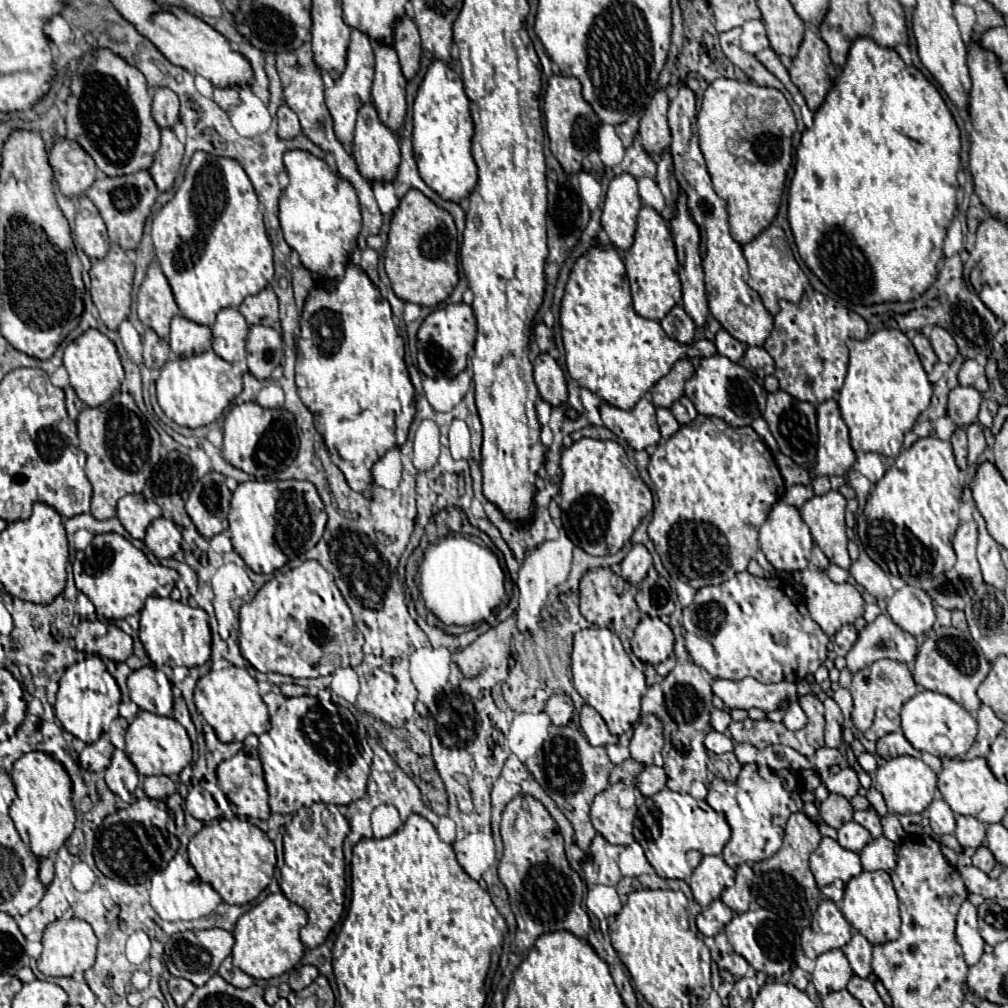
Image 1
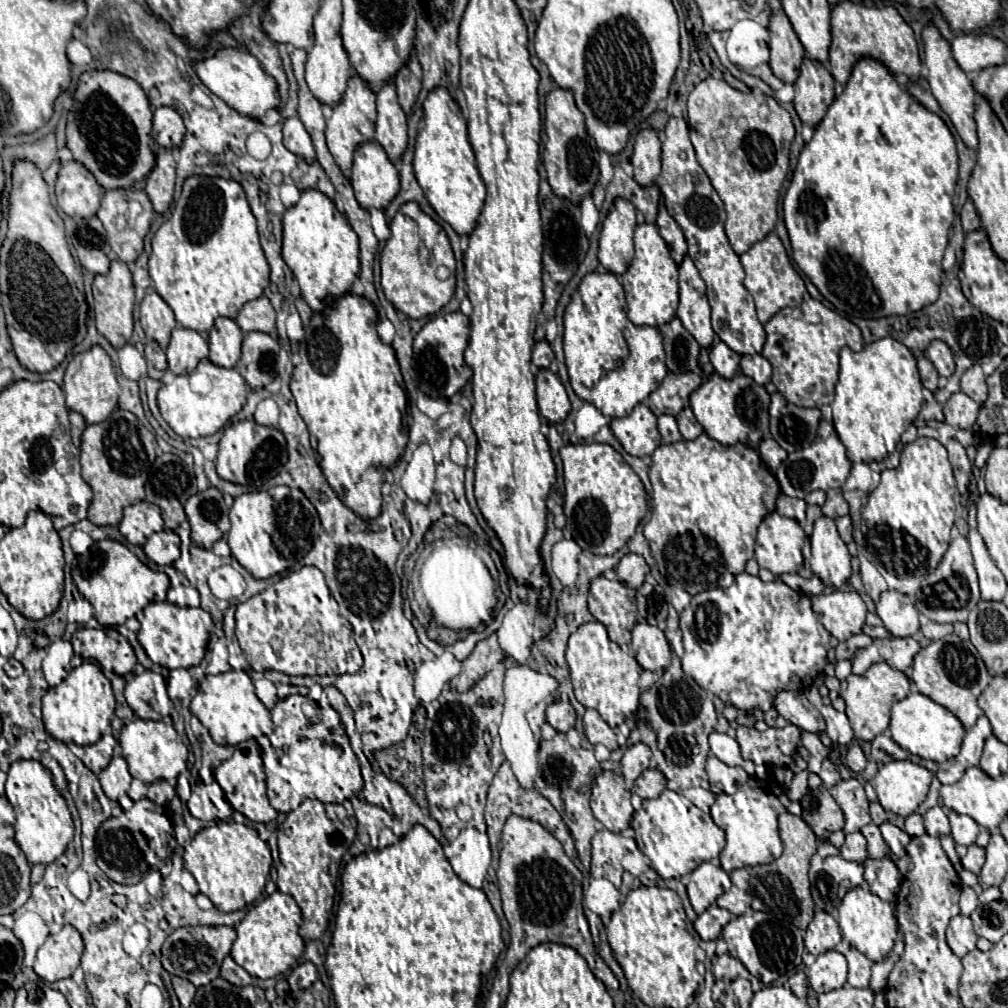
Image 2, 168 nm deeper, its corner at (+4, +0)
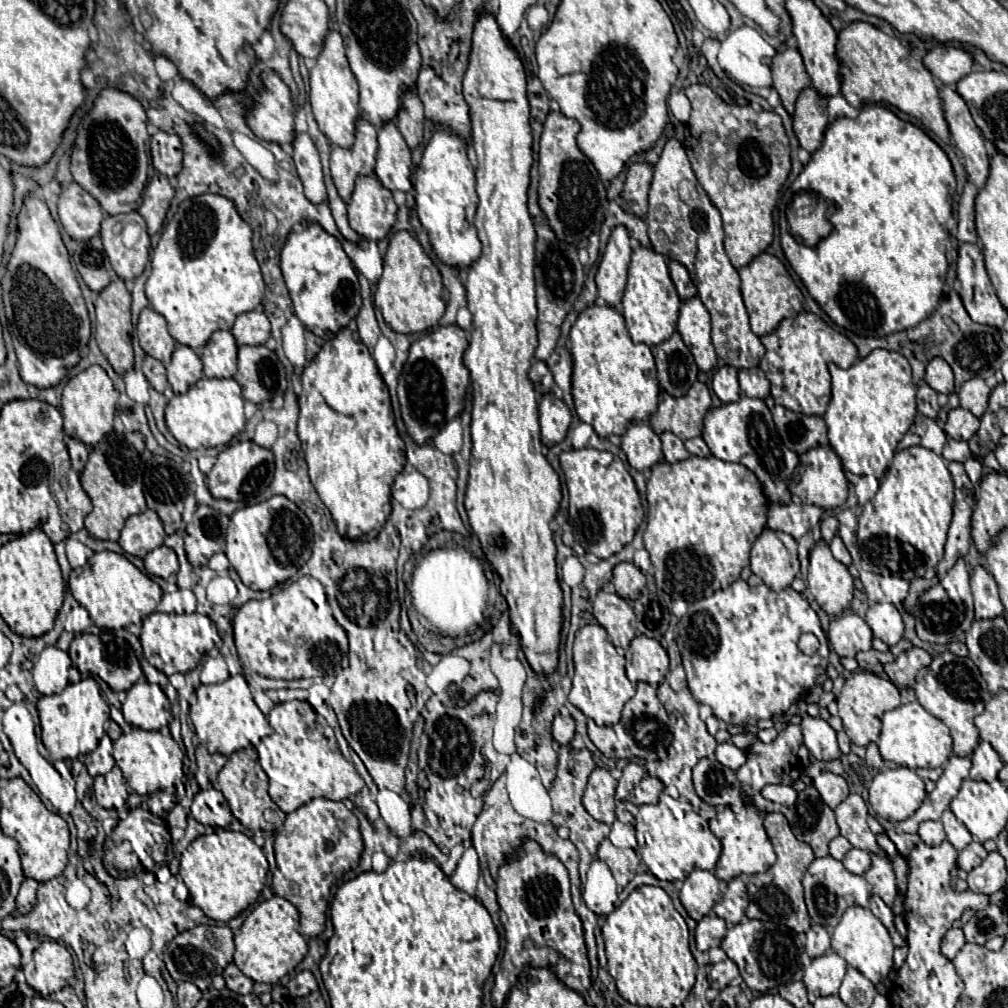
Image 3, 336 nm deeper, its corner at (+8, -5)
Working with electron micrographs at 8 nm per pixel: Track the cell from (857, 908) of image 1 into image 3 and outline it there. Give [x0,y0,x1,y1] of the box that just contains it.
[832,906,894,986]

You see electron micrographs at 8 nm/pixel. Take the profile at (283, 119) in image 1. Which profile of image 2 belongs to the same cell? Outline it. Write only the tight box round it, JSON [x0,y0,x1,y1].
[282,117,314,161]

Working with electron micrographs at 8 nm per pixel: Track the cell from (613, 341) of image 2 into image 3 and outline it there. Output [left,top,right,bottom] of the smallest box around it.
[570,306,660,438]

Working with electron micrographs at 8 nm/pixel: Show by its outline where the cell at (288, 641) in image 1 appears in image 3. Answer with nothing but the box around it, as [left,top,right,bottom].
[234,576,348,680]

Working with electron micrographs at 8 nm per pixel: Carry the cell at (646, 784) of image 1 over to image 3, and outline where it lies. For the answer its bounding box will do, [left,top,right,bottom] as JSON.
[632,776,664,806]

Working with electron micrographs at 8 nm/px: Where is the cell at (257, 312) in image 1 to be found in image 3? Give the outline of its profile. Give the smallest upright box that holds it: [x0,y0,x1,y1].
[232,310,270,346]

